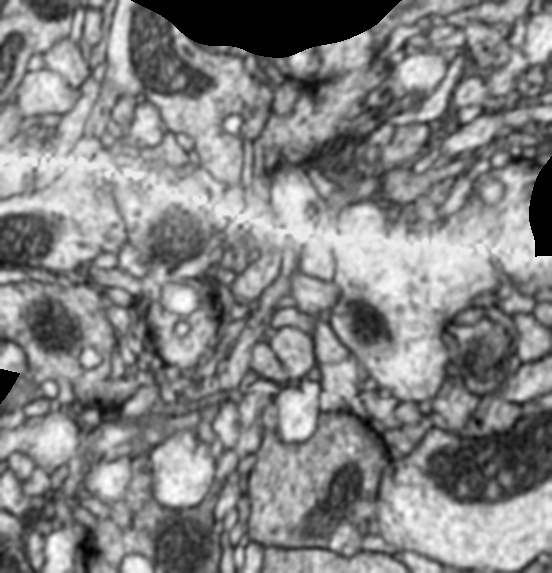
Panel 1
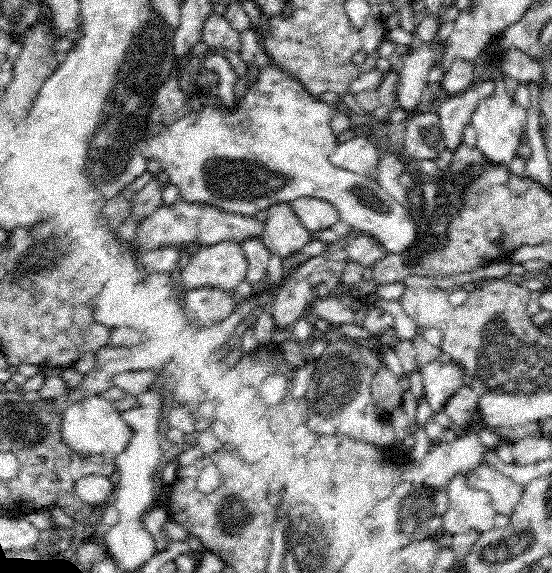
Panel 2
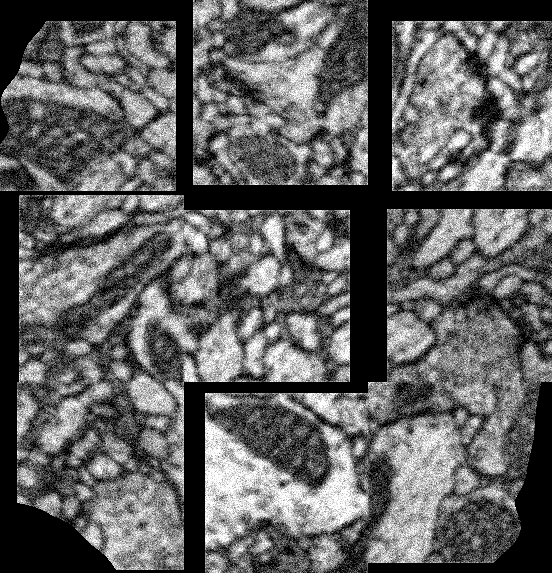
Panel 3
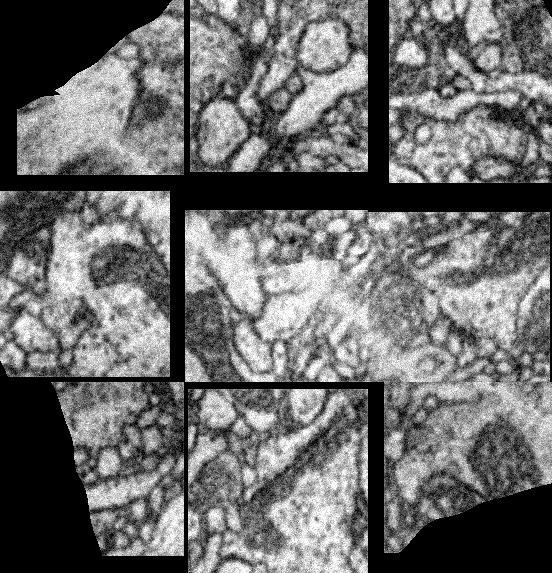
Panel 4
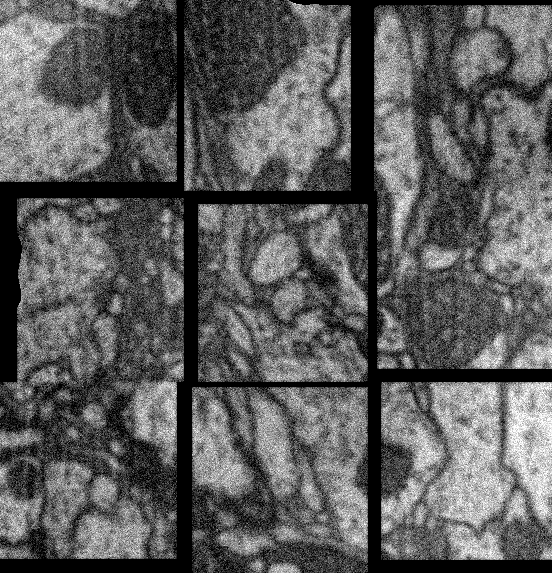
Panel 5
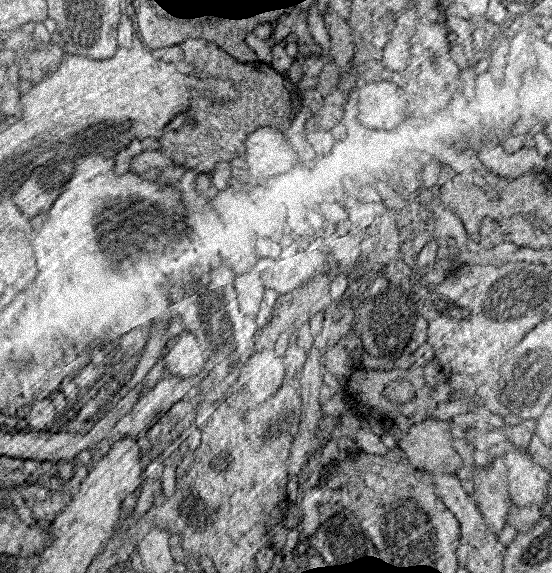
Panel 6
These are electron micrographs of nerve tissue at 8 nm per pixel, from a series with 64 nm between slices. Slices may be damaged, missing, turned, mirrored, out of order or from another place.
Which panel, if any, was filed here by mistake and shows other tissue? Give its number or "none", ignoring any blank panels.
5

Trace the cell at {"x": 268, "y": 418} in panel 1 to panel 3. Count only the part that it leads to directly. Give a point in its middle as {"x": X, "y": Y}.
{"x": 428, "y": 311}

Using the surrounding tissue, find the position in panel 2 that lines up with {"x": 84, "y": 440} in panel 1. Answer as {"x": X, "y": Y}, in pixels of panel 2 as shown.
{"x": 133, "y": 519}

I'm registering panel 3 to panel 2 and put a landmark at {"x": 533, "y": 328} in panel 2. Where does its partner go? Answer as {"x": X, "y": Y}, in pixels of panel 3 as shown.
{"x": 32, "y": 182}

